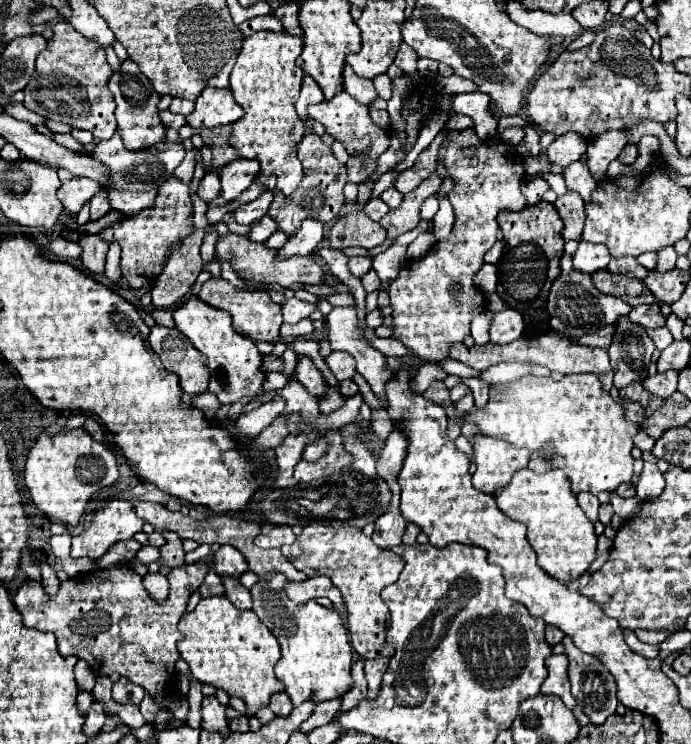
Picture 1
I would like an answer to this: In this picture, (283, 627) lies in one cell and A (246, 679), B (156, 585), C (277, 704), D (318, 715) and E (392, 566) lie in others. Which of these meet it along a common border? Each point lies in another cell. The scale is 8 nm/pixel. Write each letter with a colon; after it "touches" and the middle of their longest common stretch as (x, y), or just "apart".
A: touches (278, 644)
B: apart
C: touches (289, 698)
D: touches (328, 699)
E: touches (348, 636)

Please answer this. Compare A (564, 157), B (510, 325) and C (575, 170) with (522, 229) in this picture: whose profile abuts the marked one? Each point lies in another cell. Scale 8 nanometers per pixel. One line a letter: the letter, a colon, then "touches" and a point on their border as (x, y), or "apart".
A: apart
B: touches (522, 318)
C: apart

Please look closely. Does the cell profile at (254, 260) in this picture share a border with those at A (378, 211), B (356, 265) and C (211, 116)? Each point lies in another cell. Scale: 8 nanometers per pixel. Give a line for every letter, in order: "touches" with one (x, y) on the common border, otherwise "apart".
A: apart
B: apart
C: apart

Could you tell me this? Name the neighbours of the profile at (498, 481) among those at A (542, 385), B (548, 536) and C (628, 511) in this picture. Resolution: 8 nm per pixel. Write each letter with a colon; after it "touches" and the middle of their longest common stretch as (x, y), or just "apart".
A: touches (509, 443)
B: touches (509, 480)
C: apart

